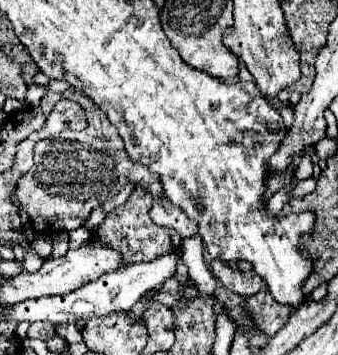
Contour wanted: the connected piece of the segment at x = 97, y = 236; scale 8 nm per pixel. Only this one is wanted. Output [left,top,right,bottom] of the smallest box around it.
[90,186,182,262]

